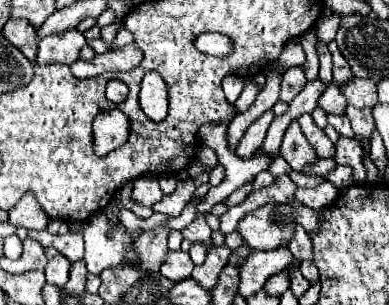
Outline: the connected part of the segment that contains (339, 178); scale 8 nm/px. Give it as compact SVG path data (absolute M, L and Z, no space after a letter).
M337 165L335 172L325 176L327 180L331 180L337 190L345 190L345 188L353 185L353 177L351 168L343 165Z

